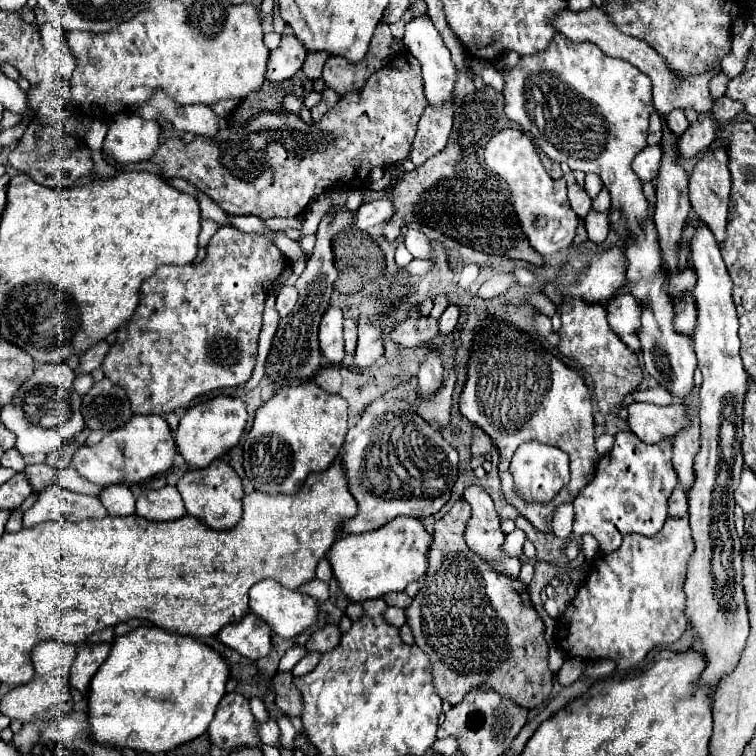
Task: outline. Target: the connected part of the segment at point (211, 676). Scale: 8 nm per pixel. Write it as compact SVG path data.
M138 627L128 635L114 639L110 655L90 681L86 713L88 737L106 747L130 747L138 753L152 755L176 749L178 745L200 737L208 729L218 703L226 693L226 681L228 669L224 669L224 661L220 661L220 655L212 653L208 645L194 637L168 633L160 627Z

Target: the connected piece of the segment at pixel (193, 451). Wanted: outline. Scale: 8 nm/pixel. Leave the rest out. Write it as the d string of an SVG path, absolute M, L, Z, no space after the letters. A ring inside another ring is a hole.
M216 395L212 399L206 399L184 411L180 425L176 429L178 451L188 465L202 469L238 445L246 429L246 421L248 421L248 413L246 413L246 401L242 397Z

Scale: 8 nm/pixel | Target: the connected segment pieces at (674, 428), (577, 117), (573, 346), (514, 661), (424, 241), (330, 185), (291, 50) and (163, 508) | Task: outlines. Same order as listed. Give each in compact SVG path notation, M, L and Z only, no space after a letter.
M630 403L626 423L630 431L646 443L660 443L666 437L674 437L680 429L684 429L684 425L688 425L682 403L666 407L652 403Z
M558 33L546 51L520 57L514 67L508 67L502 59L492 61L492 67L504 75L504 101L506 101L506 115L514 123L518 123L526 133L530 133L536 145L558 163L568 163L570 169L578 169L584 173L596 173L602 177L611 197L610 229L616 231L620 237L628 267L626 267L626 289L636 301L642 305L642 325L638 329L638 339L642 345L642 357L646 371L666 387L676 401L684 401L692 393L692 377L696 369L696 353L692 337L678 333L674 329L674 303L672 297L666 293L666 275L662 273L662 257L658 245L658 233L654 227L654 219L648 211L648 201L643 194L642 181L632 171L632 161L636 153L646 147L648 123L650 113L654 111L652 105L652 83L644 73L640 73L634 65L626 61L618 61L606 53L602 53L592 43L574 43L562 33Z
M564 297L564 303L560 307L562 315L562 343L560 343L560 353L564 357L576 359L592 377L594 381L594 391L596 391L596 401L598 407L608 413L614 407L622 405L624 397L634 393L642 381L642 369L638 367L638 357L634 351L630 351L608 327L606 321L606 309L600 303L588 303L580 297Z
M458 501L444 517L436 521L432 533L434 543L430 553L430 569L424 577L424 583L420 583L418 595L406 609L408 625L414 633L416 645L420 645L420 649L424 649L432 661L434 685L444 701L456 705L470 689L478 687L494 689L516 705L534 709L548 699L554 681L554 673L548 669L548 643L544 639L544 623L534 611L528 589L520 579L496 573L486 565L486 561L480 561L480 557L476 557L476 553L472 553L464 545L462 537L468 517L470 505L466 501Z
M408 229L406 235L404 235L404 243L406 243L406 249L414 257L418 257L418 259L428 259L430 257L430 241L422 231Z
M406 49L400 51L398 55L394 55L388 65L384 65L384 69L376 71L368 81L366 85L360 89L360 91L352 91L344 97L340 97L338 105L328 109L328 113L322 117L320 123L304 123L298 115L294 113L288 113L288 111L262 111L258 113L256 117L252 117L246 125L238 125L238 127L222 127L212 139L206 139L206 137L194 137L192 143L184 143L182 139L178 137L172 137L168 141L164 141L160 145L160 149L156 151L156 157L152 159L154 163L158 163L162 167L162 177L164 179L172 179L172 177L182 177L186 181L190 181L192 185L196 185L200 191L208 193L228 215L240 215L240 213L252 213L252 215L260 215L262 219L268 219L268 217L296 217L298 213L304 213L308 209L308 205L312 201L316 201L322 193L334 189L334 187L340 187L340 189L360 189L368 183L368 177L370 177L370 171L376 169L376 167L390 167L398 161L404 161L410 153L410 147L412 147L412 141L414 141L414 135L416 135L416 129L418 129L418 121L424 113L424 107L426 107L426 97L424 97L424 89L422 89L422 73L420 73L420 63L416 61L416 57L412 57L412 53L408 53Z
M282 37L282 45L274 51L270 51L268 59L268 71L264 75L266 81L284 81L292 77L298 69L302 69L302 63L306 59L306 49L300 45L296 37Z
M174 485L142 491L136 499L136 515L148 521L174 521L186 515L182 497Z

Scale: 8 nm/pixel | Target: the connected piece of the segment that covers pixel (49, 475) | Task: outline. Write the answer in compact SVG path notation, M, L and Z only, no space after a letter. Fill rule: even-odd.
M48 463L28 465L24 471L26 471L26 475L28 475L28 479L30 479L30 483L32 483L32 487L36 491L42 491L46 487L52 487L56 483L56 479L58 479L58 469L50 467Z

